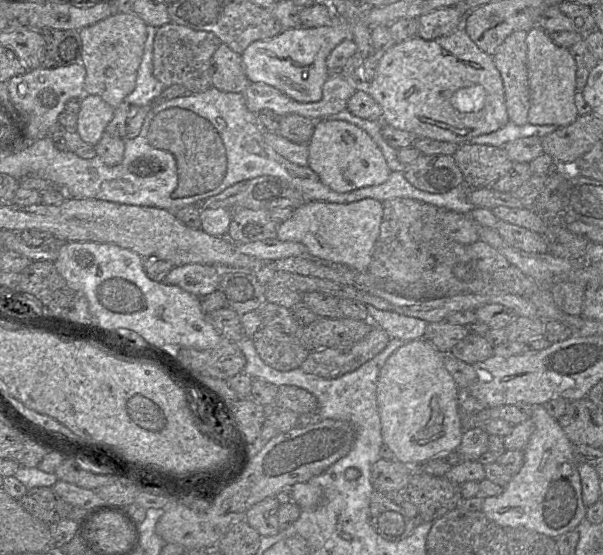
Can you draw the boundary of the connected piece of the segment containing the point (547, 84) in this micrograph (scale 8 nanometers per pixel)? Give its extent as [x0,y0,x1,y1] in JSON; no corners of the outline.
[527,26,578,127]

